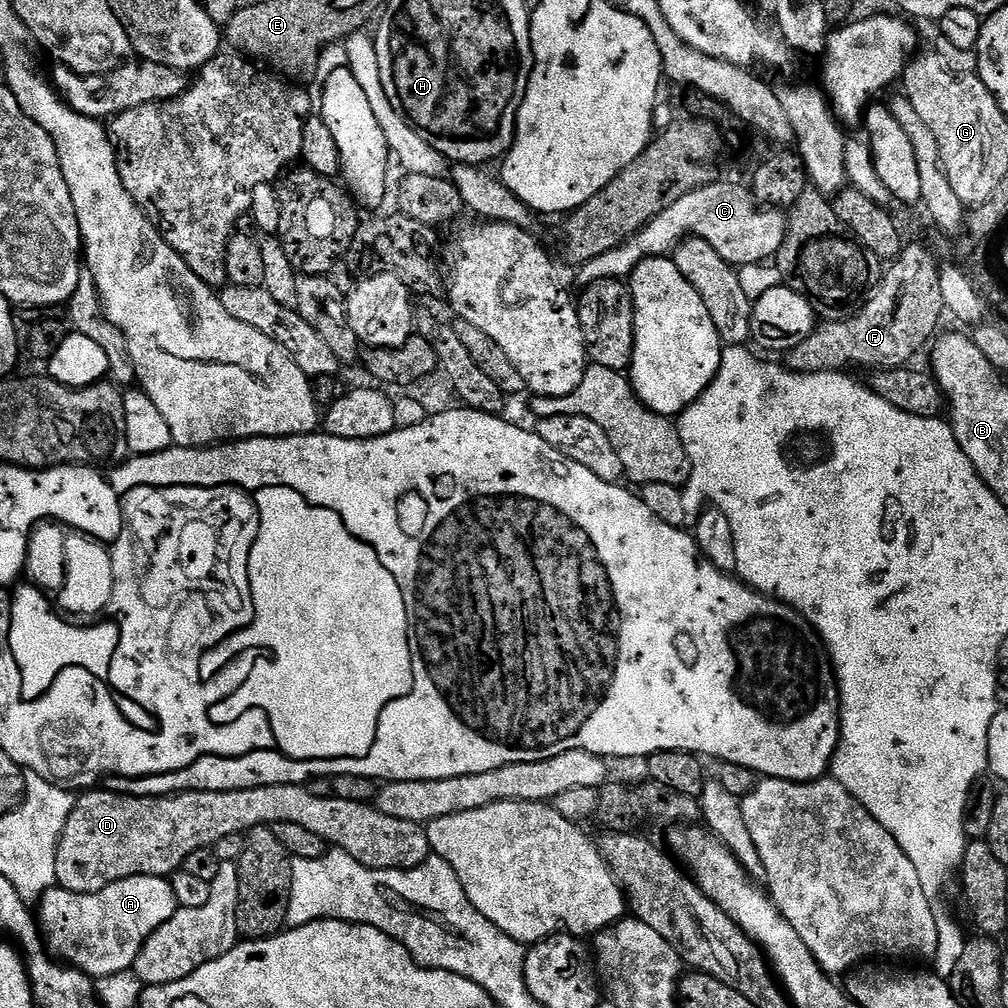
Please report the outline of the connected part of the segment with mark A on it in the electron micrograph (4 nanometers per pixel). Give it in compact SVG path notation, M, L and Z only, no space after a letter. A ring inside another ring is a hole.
M131 876L90 894L52 887L38 901L38 923L47 951L55 959L99 978L129 971L143 944L177 909L171 879Z

